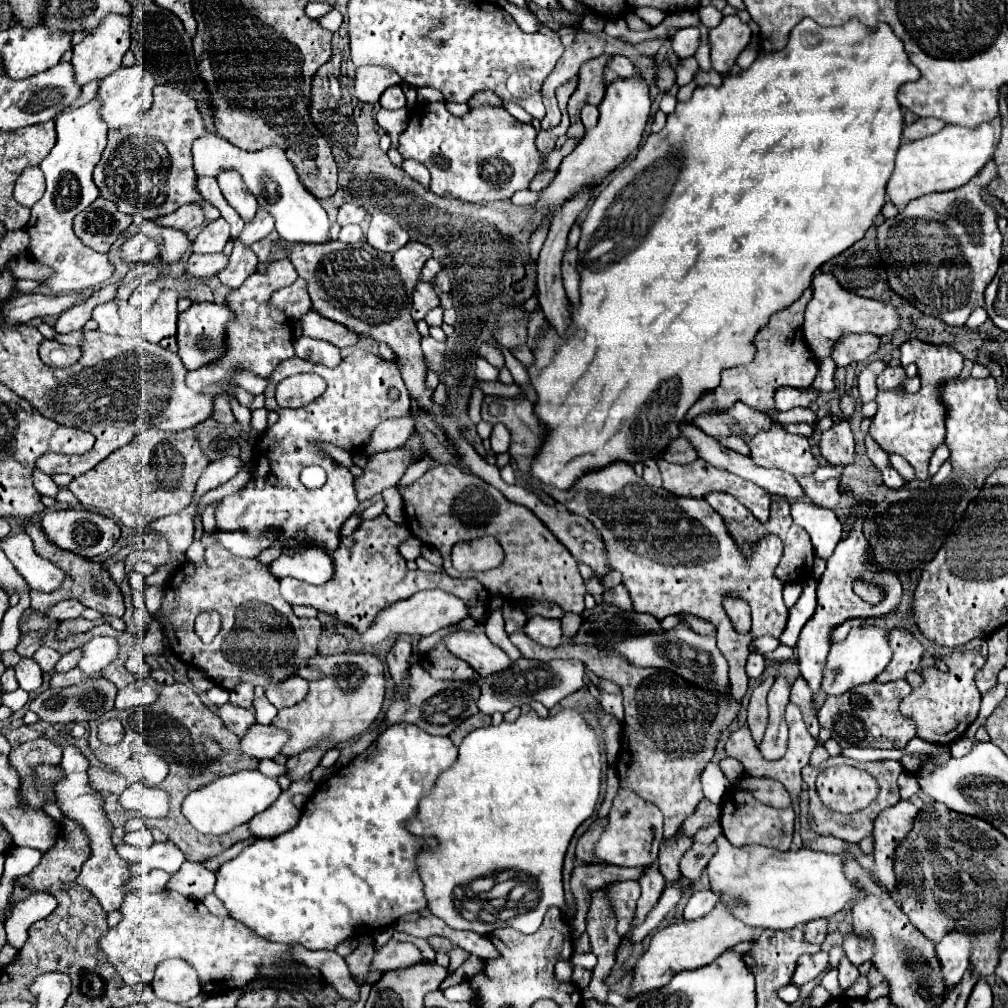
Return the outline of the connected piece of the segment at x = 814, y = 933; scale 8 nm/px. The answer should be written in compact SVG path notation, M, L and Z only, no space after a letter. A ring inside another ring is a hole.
M812 920L812 922L806 922L804 926L804 936L808 942L812 944L822 944L824 938L826 938L826 928L828 928L828 920Z

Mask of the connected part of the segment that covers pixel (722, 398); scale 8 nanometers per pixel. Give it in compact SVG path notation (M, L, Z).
M808 288L794 304L772 314L770 322L754 338L754 346L756 346L754 360L746 366L734 366L734 368L724 370L718 388L704 392L694 402L694 406L686 414L686 422L692 424L692 420L696 416L700 416L700 412L712 412L712 408L728 408L728 404L734 404L736 400L740 400L756 410L774 408L772 396L774 396L776 388L786 386L786 384L802 384L806 388L808 384L812 384L814 378L818 376L820 362L816 360L816 356L812 356L810 348L804 344L804 338L802 338L804 310L810 300L812 300L812 290Z

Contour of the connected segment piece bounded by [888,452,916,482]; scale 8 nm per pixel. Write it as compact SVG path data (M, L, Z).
M888 452L888 458L890 458L890 464L898 470L898 474L906 480L906 482L912 482L912 480L916 480L916 472L914 472L914 468L902 458L902 456L898 456L898 454L892 454L892 452Z

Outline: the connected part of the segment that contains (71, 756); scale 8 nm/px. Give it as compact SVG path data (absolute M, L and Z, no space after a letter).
M53 726L48 727L44 731L44 736L50 738L62 750L62 762L60 762L62 776L60 776L60 782L56 784L56 798L60 802L58 806L60 806L60 810L62 810L64 816L68 816L70 820L78 822L84 828L84 834L90 840L90 856L84 862L82 872L80 872L76 884L86 886L100 900L100 904L102 904L102 908L106 912L114 912L124 902L124 896L126 896L124 884L134 878L134 874L132 874L132 866L134 864L128 862L128 860L124 860L118 854L118 850L116 850L116 844L112 842L112 830L114 828L112 828L112 822L108 820L108 816L104 812L104 798L90 784L90 776L88 776L90 762L86 760L86 756L80 752L80 748L76 748L70 742L66 742L64 736Z

